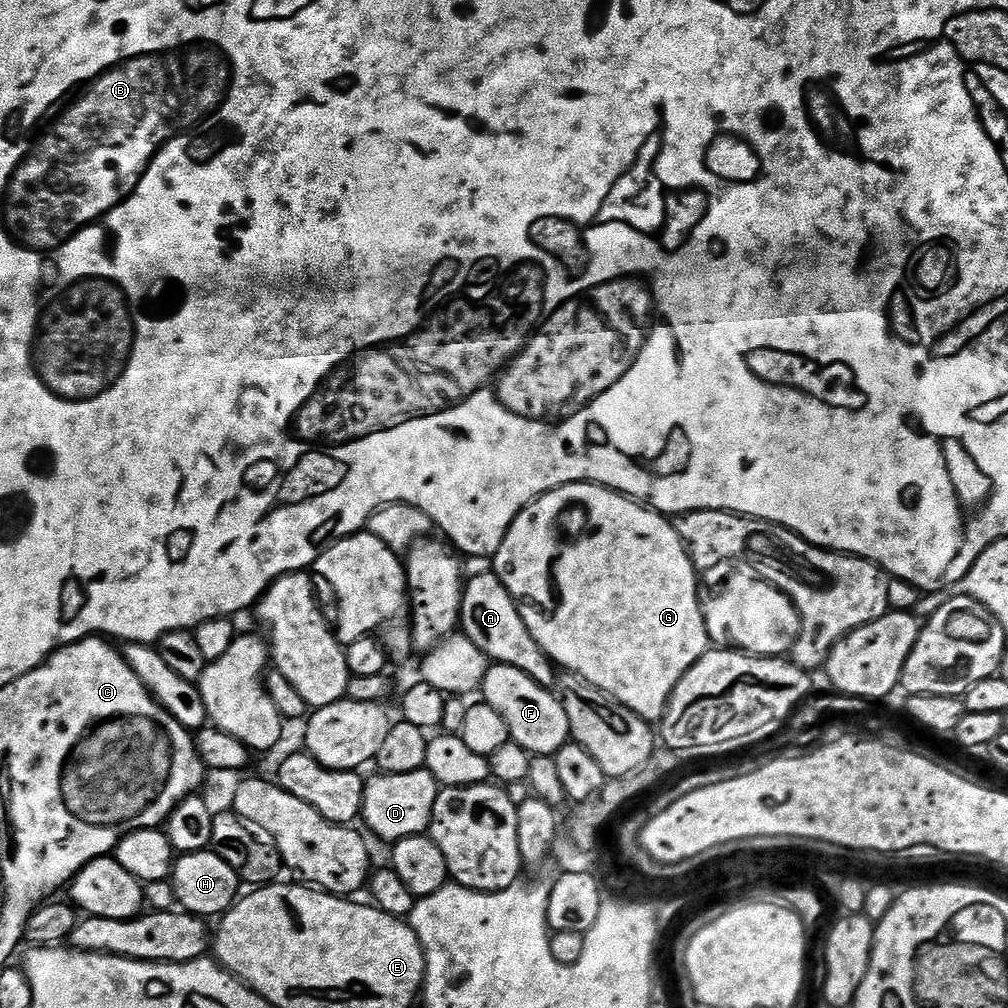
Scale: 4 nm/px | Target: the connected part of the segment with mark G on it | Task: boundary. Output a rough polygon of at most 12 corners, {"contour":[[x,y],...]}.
{"contour":[[555,488],[560,542],[610,502],[602,590],[538,590],[514,518],[492,571],[557,669],[659,722],[710,651],[669,517]]}

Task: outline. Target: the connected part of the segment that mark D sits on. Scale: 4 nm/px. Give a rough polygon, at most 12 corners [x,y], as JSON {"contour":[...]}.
{"contour":[[426,770],[376,774],[362,820],[380,840],[425,835],[441,785]]}

